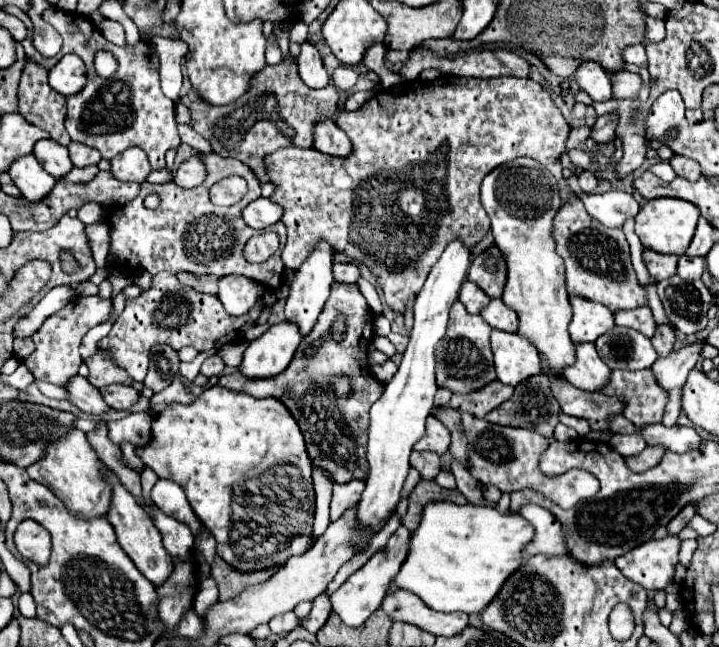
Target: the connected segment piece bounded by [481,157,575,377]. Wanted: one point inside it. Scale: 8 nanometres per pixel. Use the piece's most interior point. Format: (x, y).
(521, 198)

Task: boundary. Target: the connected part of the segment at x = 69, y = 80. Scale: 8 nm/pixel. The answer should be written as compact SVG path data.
M63 55L61 61L49 71L49 85L61 95L75 95L87 83L85 65L75 55Z

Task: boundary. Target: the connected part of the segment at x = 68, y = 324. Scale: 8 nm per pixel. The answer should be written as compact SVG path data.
M77 295L73 301L69 301L61 311L51 315L43 327L33 335L35 351L23 359L25 367L35 375L35 379L43 379L55 385L65 385L69 377L78 374L78 369L83 361L79 355L79 345L83 335L99 323L107 323L113 315L113 301L101 299L101 297L81 297Z

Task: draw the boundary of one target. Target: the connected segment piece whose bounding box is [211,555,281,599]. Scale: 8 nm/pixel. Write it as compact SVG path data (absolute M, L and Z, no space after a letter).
M219 555L215 557L215 563L211 565L211 577L213 577L213 567L215 567L215 581L219 585L219 599L229 599L239 595L245 585L255 585L255 583L263 583L265 579L269 579L281 565L271 567L271 569L259 569L255 573L239 573L237 569L231 569L231 565L227 565Z

